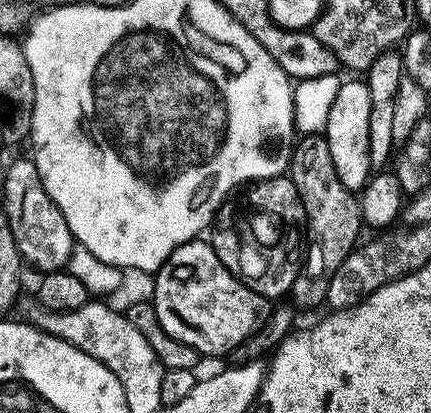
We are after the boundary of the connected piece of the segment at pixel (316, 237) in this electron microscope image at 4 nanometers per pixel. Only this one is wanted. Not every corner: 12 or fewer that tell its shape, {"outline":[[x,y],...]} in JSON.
{"outline":[[304,134],[288,177],[310,251],[288,290],[299,311],[325,303],[364,223],[328,140]]}

